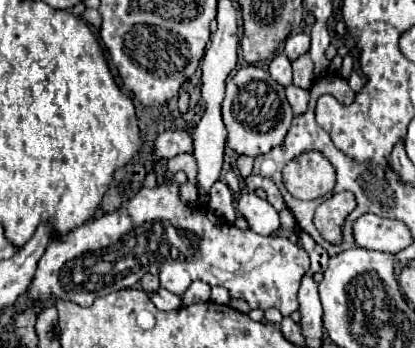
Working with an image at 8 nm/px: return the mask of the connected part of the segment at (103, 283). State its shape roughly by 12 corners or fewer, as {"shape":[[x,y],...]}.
{"shape":[[180,185],[141,189],[53,239],[31,301],[139,281],[225,287],[251,309],[299,311],[303,247],[241,231]]}

